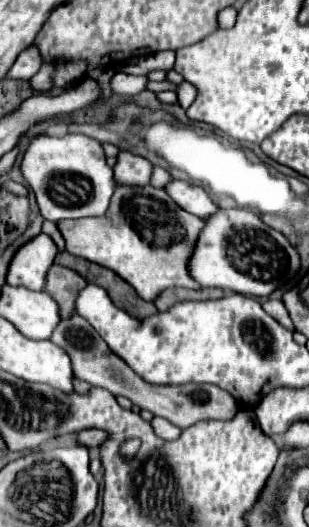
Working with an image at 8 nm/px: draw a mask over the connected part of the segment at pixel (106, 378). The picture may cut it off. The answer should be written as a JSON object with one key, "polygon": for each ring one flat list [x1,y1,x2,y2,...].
{"polygon":[[74,314,72,318,60,320,60,326,56,326,50,340,56,342,56,346,60,346,72,358,72,370,74,370,76,378,86,380,92,386,100,386,100,388,112,392,114,396,126,396,140,410,148,410,154,416,166,418,168,422,172,422,174,426,178,426,182,430,188,426,194,426,196,422,202,422,202,420,228,422,238,412,236,400,226,390,212,386,212,384,192,384,190,382,190,384,182,384,182,386,158,386,158,384,144,382,136,372,132,372,132,368,122,358,118,358,108,348,108,344,100,338,100,334,78,314]]}

